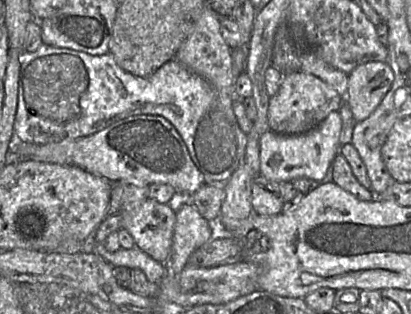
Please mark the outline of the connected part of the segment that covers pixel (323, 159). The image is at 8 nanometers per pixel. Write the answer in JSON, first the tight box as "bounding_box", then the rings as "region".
{"bounding_box":[259,111,341,183],"region":[[[332,111],[318,126],[303,134],[282,135],[271,130],[265,132],[259,141],[260,174],[276,183],[290,182],[297,178],[322,180],[339,153],[341,129],[340,114]]]}

